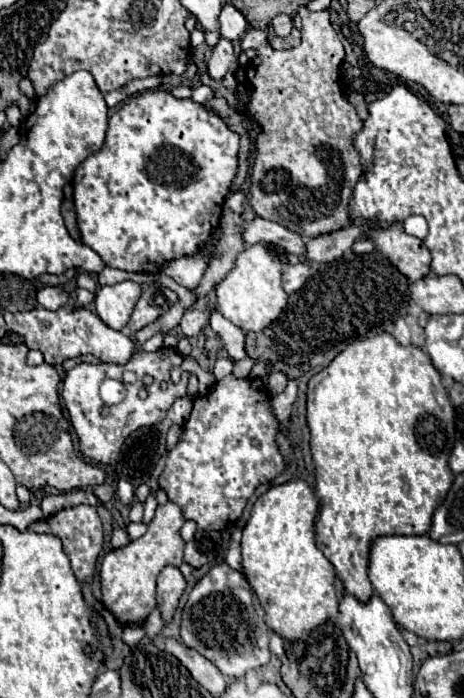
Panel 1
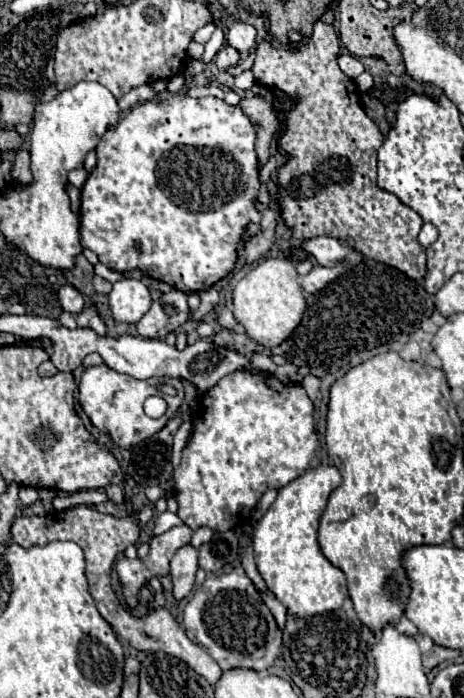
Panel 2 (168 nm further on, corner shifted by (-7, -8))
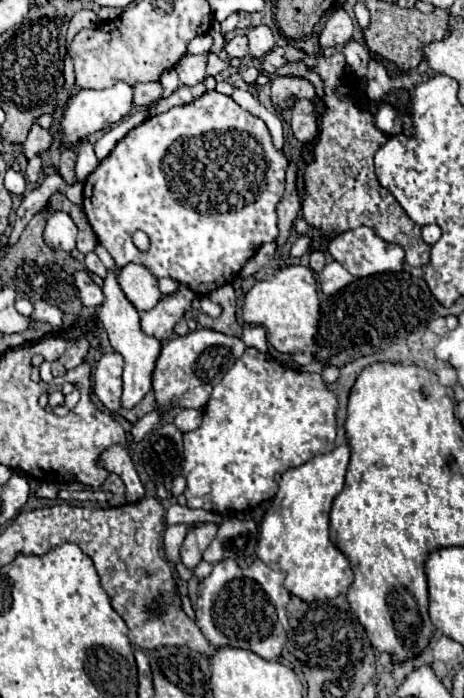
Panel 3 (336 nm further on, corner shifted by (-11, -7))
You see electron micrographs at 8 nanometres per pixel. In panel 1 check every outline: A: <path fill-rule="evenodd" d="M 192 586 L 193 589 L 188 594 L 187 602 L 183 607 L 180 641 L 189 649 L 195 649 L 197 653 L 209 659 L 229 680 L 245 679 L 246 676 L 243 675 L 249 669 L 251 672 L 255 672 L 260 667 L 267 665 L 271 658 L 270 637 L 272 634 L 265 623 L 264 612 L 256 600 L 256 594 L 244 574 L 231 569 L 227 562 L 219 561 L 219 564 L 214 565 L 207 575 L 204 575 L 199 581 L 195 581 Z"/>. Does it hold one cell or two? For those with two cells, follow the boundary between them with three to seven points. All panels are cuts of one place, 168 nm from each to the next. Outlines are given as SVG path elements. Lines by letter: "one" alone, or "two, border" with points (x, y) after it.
A: one

